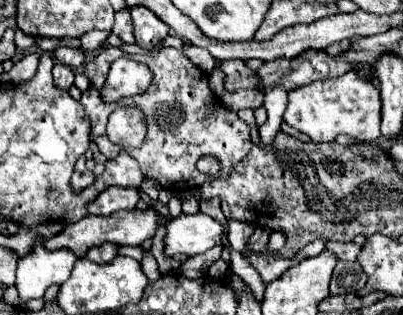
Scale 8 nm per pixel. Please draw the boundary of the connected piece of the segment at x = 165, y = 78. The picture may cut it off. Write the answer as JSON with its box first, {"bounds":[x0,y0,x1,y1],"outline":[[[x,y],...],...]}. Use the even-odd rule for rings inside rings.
{"bounds":[117,49,251,193],"outline":[[[161,49],[157,55],[147,55],[143,63],[151,69],[153,81],[149,89],[131,99],[119,101],[117,107],[139,107],[147,121],[147,135],[141,147],[127,153],[137,159],[143,175],[161,183],[163,189],[173,193],[189,193],[195,185],[205,183],[209,177],[197,169],[197,161],[203,155],[213,155],[221,169],[217,177],[227,177],[229,169],[241,161],[251,145],[249,125],[237,117],[237,113],[225,109],[213,91],[209,89],[209,75],[193,65],[179,49]]]}

